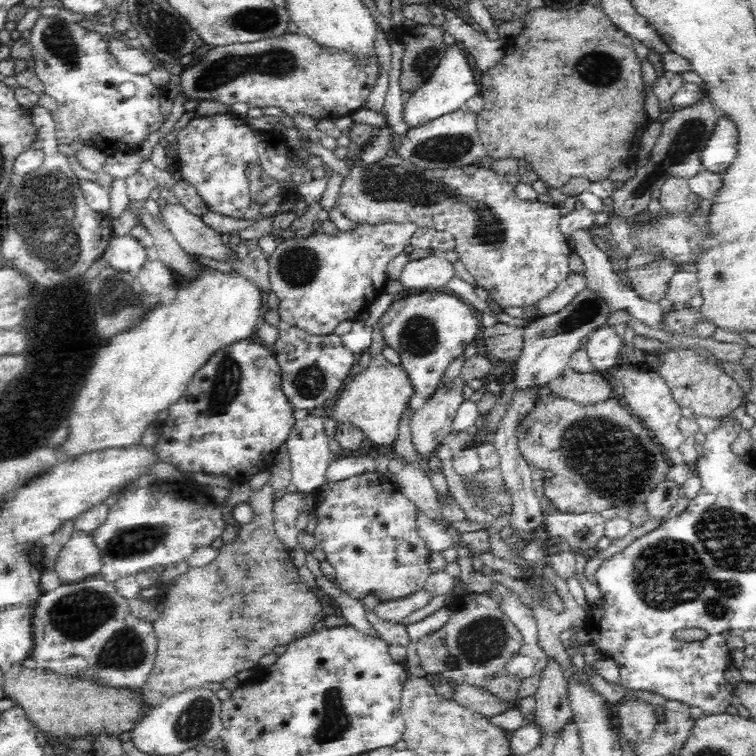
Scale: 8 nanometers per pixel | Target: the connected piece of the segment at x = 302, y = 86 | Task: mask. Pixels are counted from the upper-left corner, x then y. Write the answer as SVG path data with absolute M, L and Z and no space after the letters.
M298 33L258 40L252 43L227 44L212 47L198 64L187 66L181 72L181 94L188 99L216 100L231 105L246 102L252 108L279 107L282 112L292 116L301 112L314 119L348 116L364 107L372 88L380 78L380 58L375 52L360 56L360 51L346 51L326 47L316 40Z

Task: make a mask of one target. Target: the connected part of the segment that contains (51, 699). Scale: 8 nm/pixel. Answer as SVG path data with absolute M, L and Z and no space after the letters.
M20 663L13 665L9 672L4 674L4 699L12 699L14 705L22 706L26 709L28 722L34 727L36 732L44 732L46 736L54 737L82 736L117 734L131 731L141 718L148 715L151 706L144 701L143 689L140 688L115 688L108 684L98 683L91 677L80 675L60 674L48 668L37 668L32 664L21 666Z

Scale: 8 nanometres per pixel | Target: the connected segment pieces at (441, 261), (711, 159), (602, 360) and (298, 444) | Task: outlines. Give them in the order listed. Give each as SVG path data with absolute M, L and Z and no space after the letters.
M437 253L408 261L400 272L398 282L404 289L434 291L448 284L455 273L456 264Z
M719 114L714 130L702 152L703 168L724 174L738 153L738 127L728 115Z
M605 323L594 330L586 344L587 355L594 373L609 374L620 365L621 340L614 327Z
M312 413L302 420L297 420L294 429L289 435L286 445L291 456L292 484L297 492L312 493L326 481L328 463L334 459L334 455L328 447L328 437L321 414Z

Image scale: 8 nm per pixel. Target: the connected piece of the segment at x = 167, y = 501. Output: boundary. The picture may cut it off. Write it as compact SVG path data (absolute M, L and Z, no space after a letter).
M184 473L182 480L159 478L159 482L147 487L128 488L120 493L116 503L108 512L104 524L91 532L92 540L102 555L98 575L106 582L134 576L148 568L158 570L176 562L186 561L194 550L210 544L226 528L222 517L222 507L228 506L231 491L222 487L198 484L195 479Z

